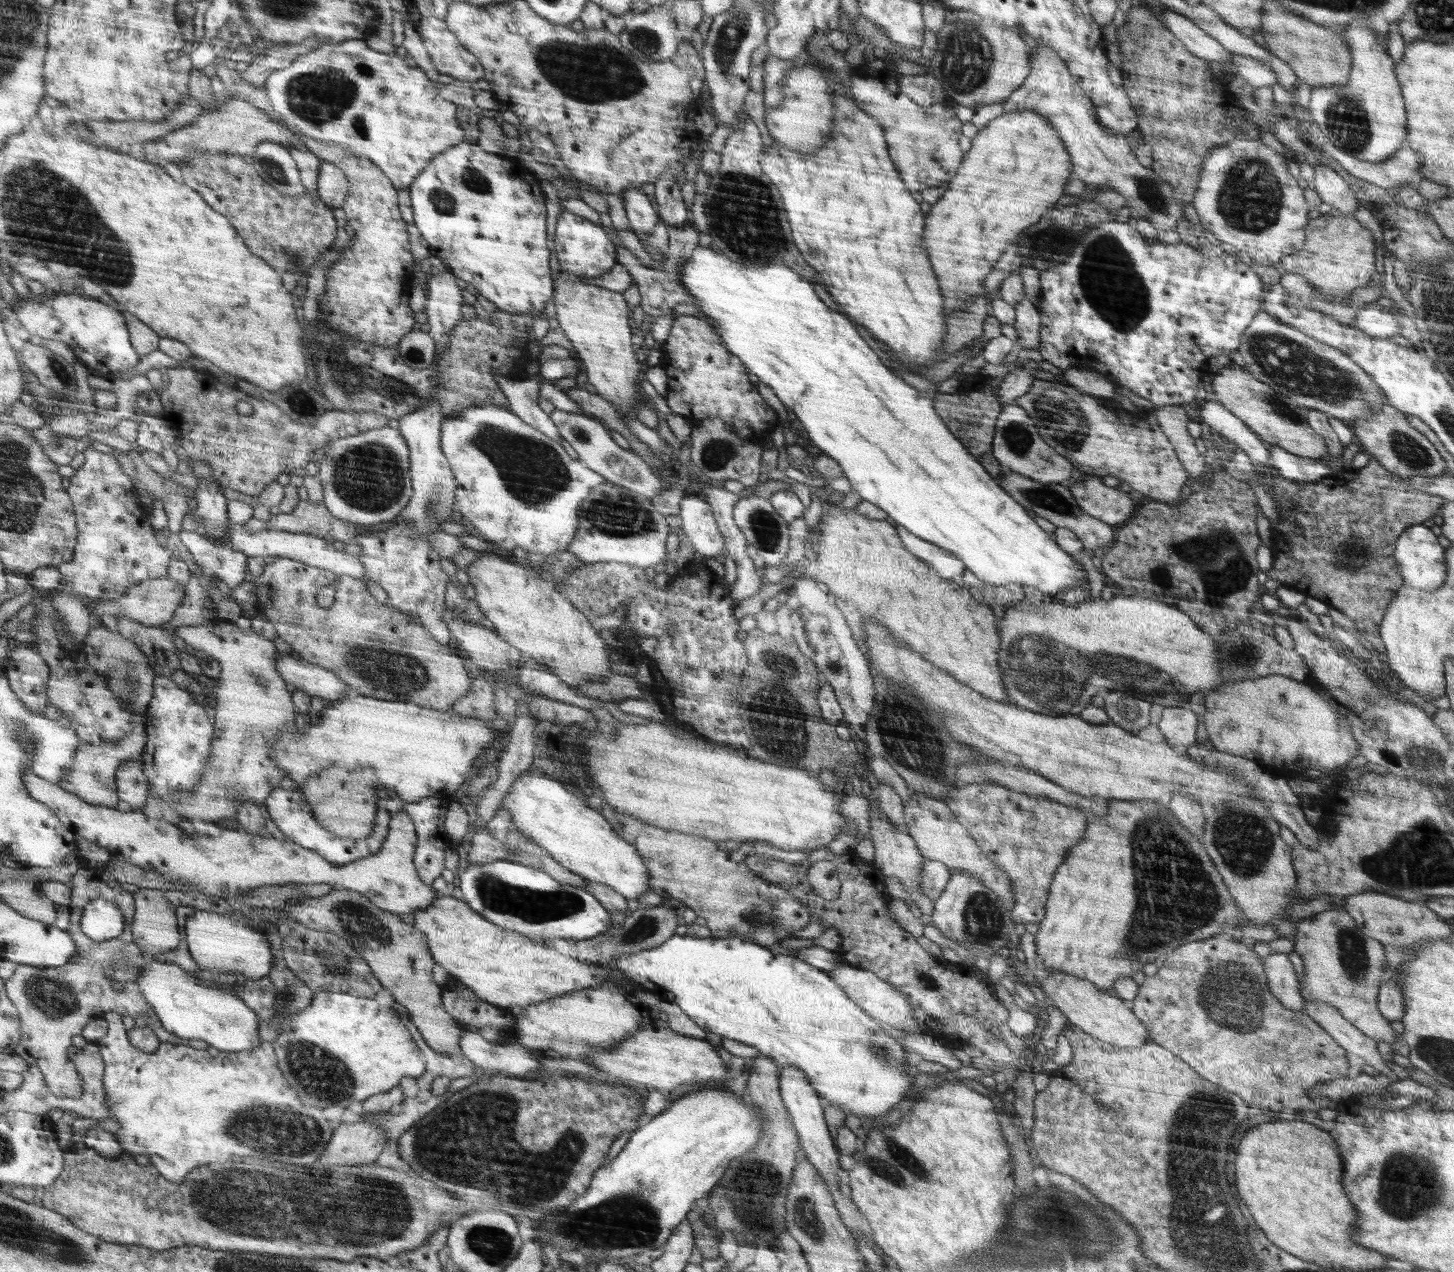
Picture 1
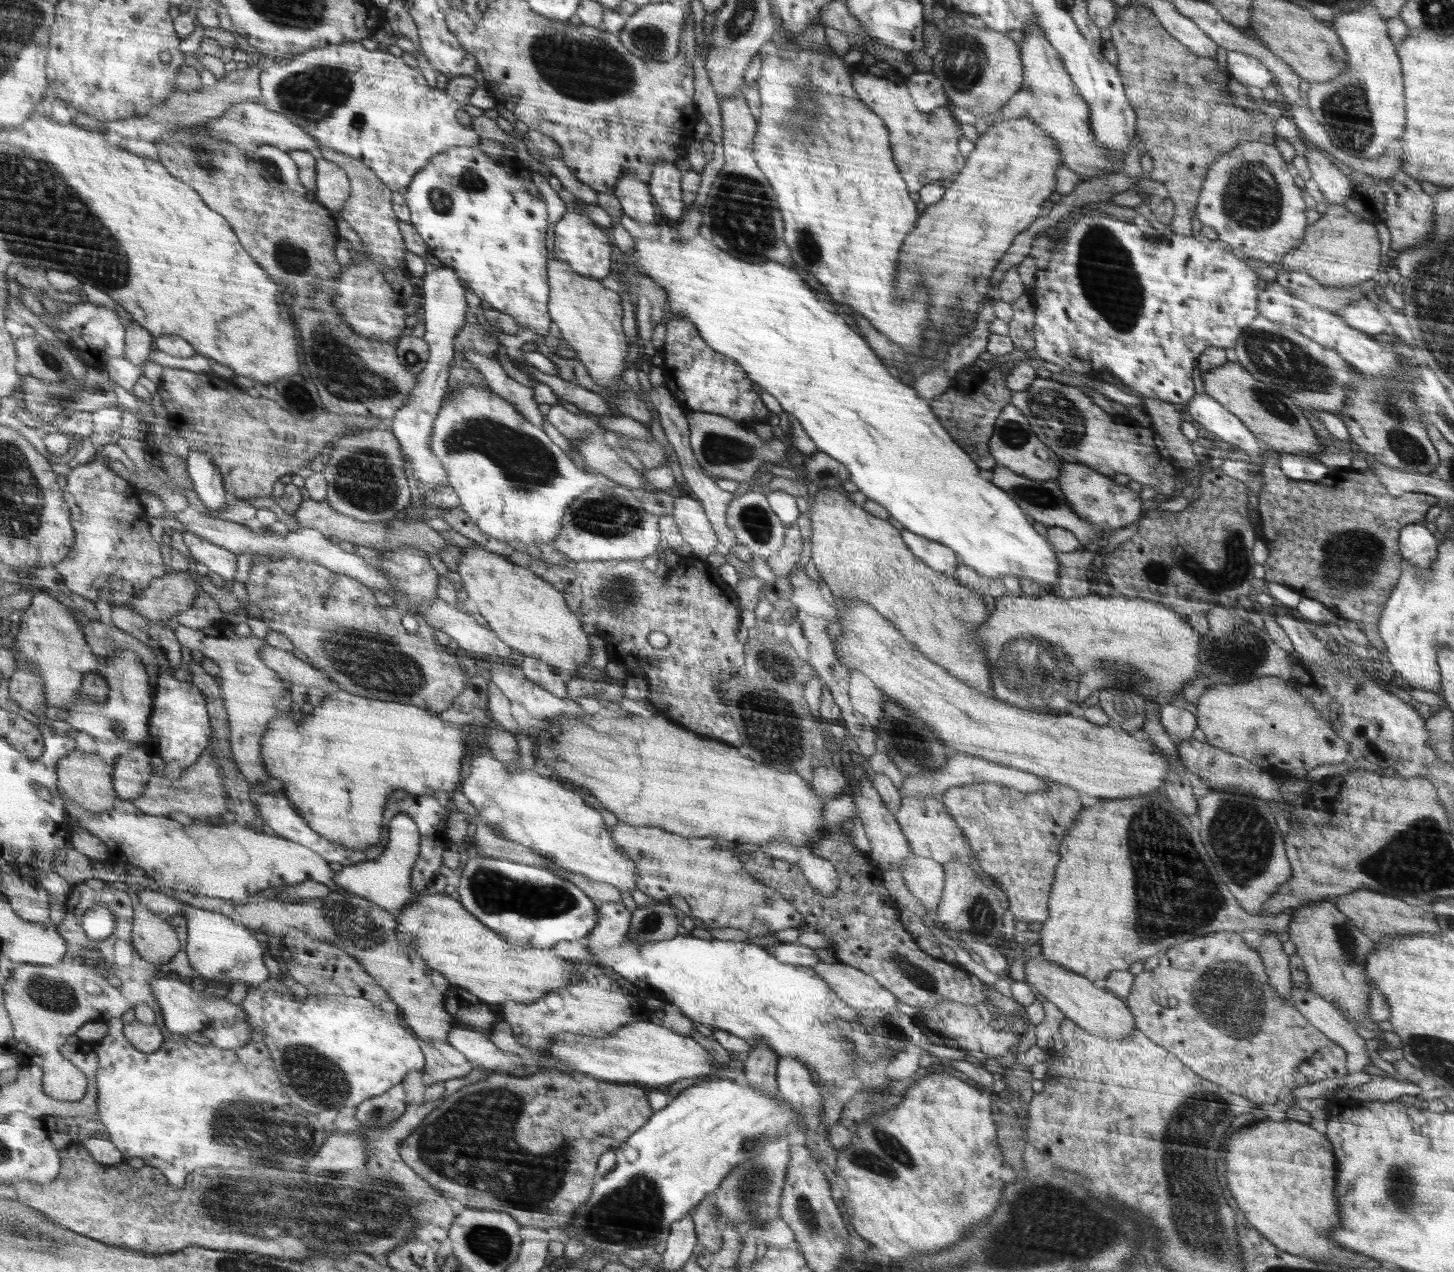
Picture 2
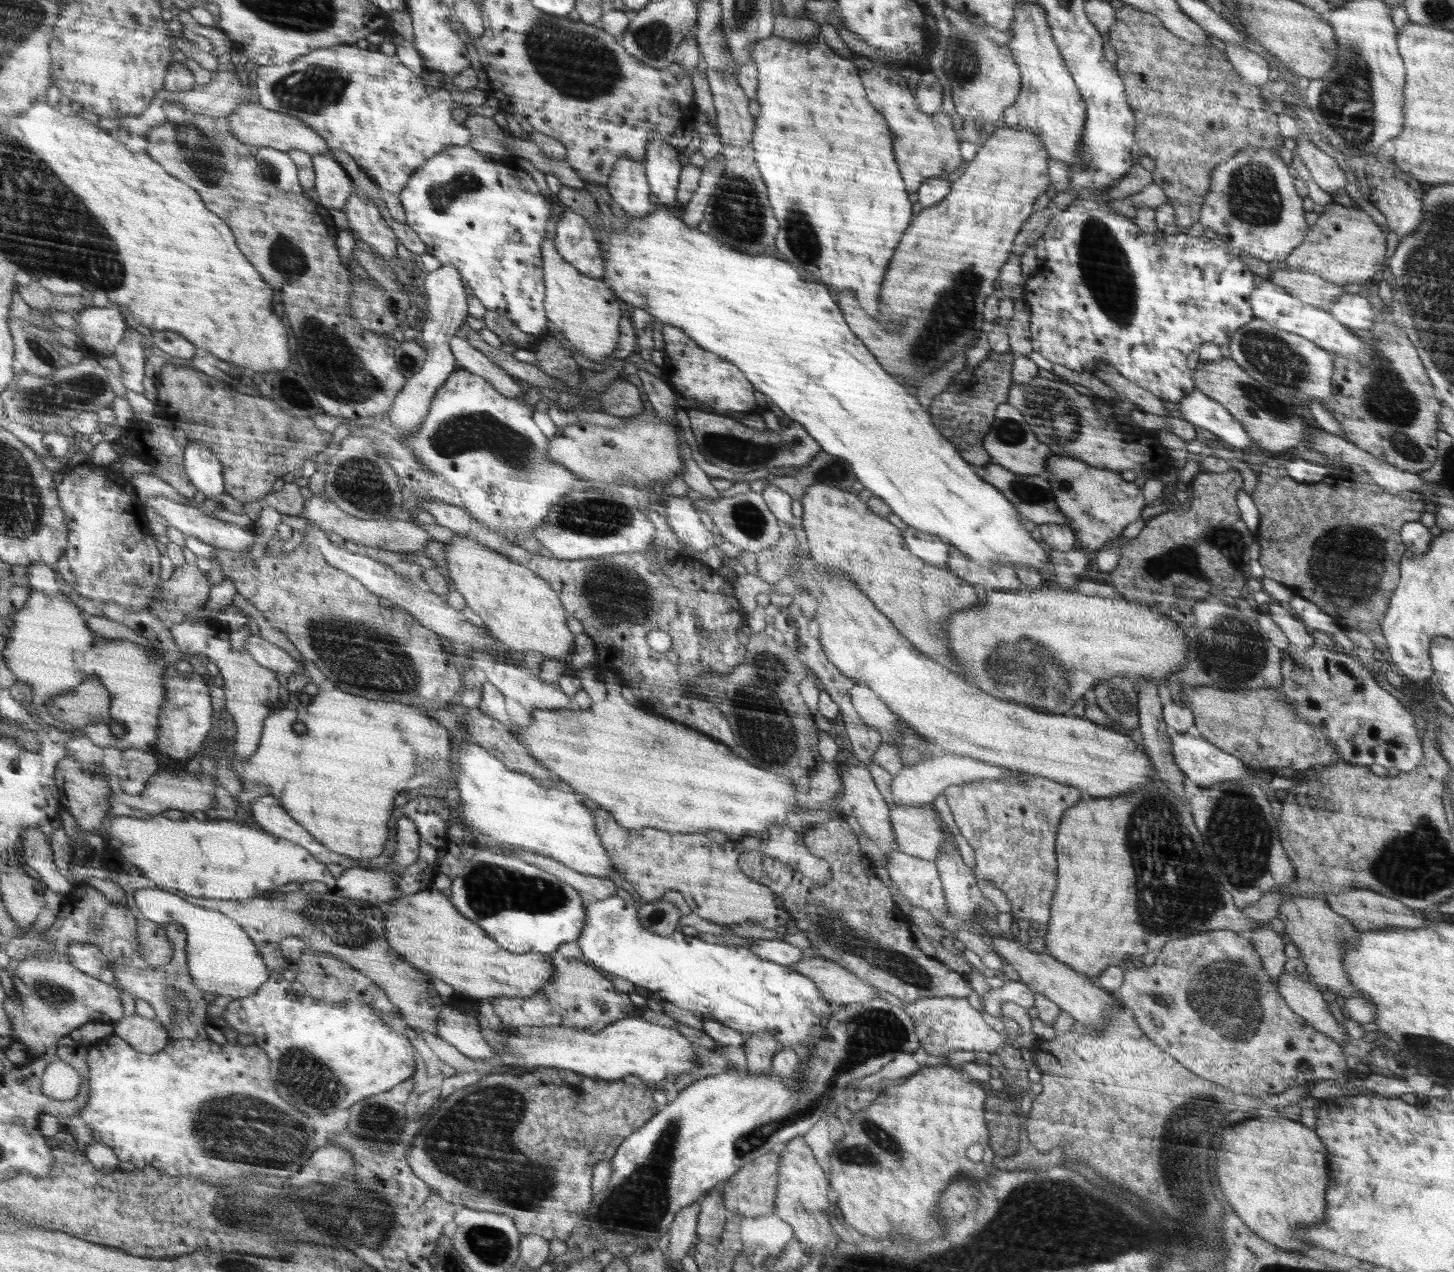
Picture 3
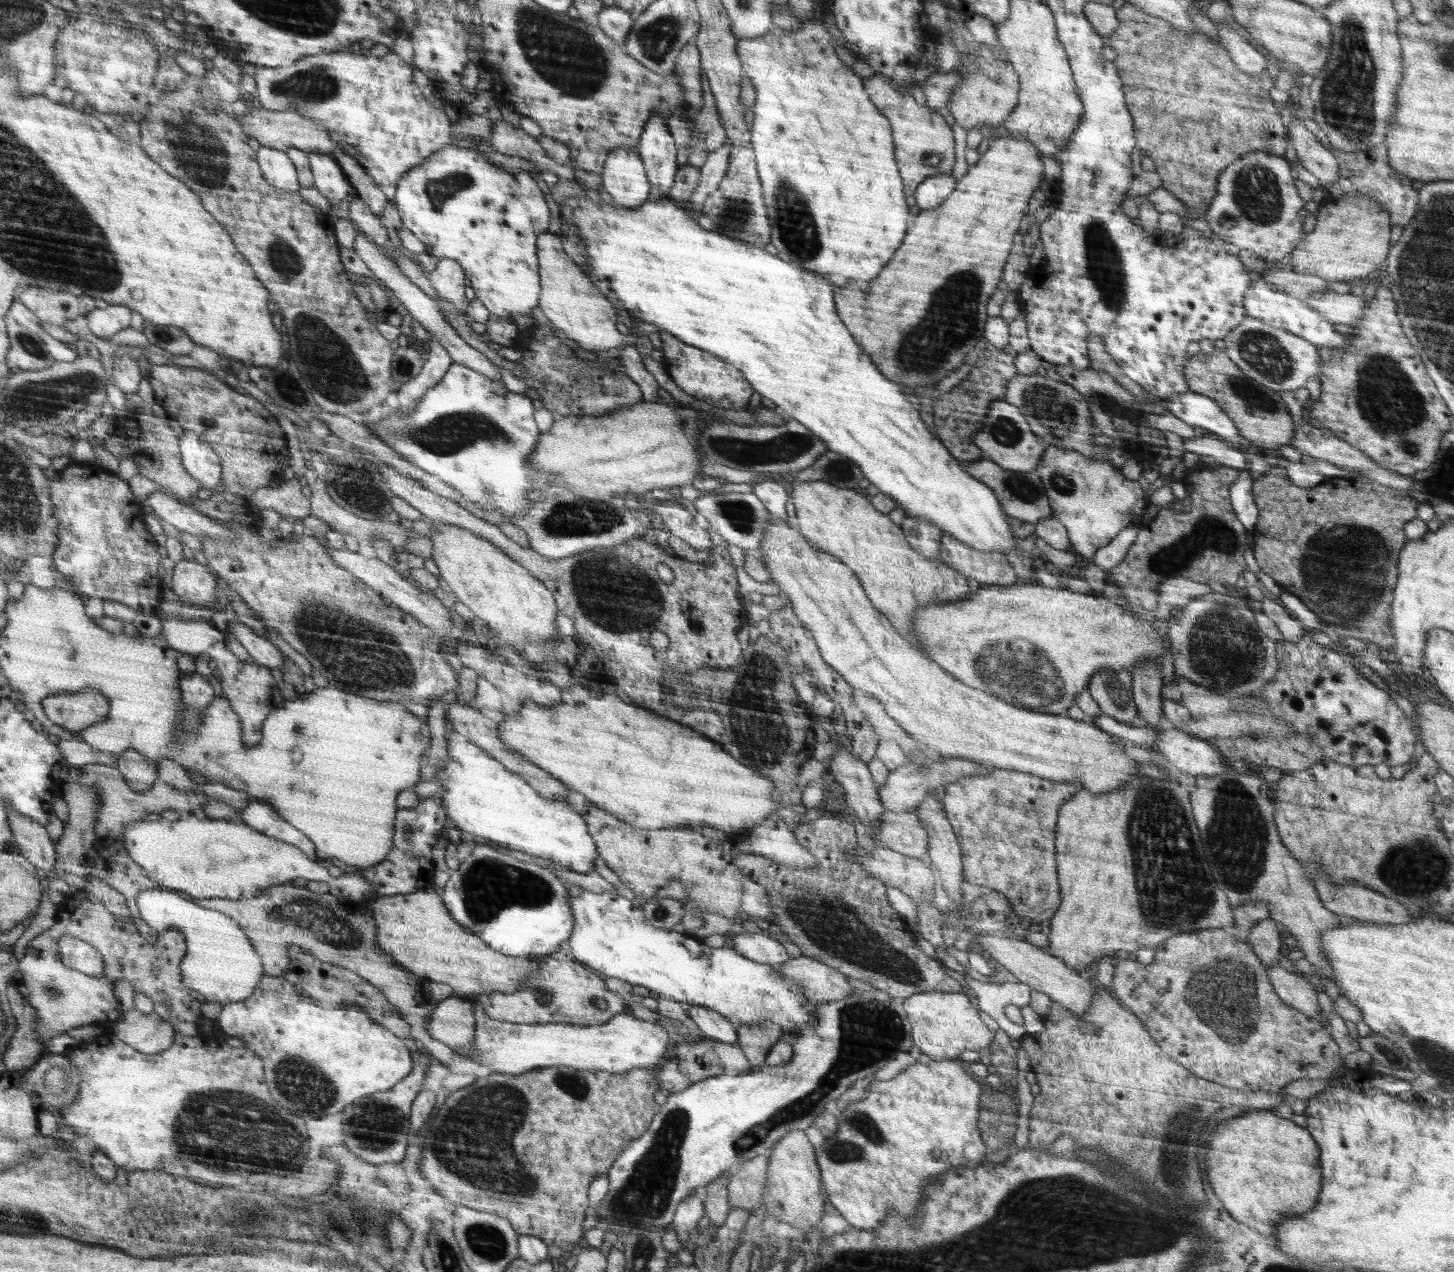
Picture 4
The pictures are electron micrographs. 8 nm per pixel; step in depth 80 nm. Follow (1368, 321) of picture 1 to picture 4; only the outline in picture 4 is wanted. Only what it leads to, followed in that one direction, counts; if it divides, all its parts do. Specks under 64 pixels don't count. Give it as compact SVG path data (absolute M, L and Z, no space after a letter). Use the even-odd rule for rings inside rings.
M1333 291L1311 294L1305 303L1333 324L1348 326L1358 324L1364 318L1364 308L1368 306L1364 297Z

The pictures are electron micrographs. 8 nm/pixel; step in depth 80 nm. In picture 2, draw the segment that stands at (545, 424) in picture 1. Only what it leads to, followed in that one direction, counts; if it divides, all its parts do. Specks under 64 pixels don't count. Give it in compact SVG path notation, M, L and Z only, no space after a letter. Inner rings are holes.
M468 349L465 350L465 358L481 371L492 391L517 407L534 426L542 426L545 416L538 409L539 403L534 400L532 387L522 385L506 375L496 359Z

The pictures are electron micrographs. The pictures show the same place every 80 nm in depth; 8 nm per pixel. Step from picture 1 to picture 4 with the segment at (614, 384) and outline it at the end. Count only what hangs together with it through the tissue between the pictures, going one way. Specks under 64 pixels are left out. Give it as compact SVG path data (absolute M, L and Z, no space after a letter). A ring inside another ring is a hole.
M542 234L537 242L537 254L541 277L540 310L544 316L560 328L566 336L575 340L584 350L605 350L616 346L634 345L636 336L622 336L616 330L614 304L593 285L578 264L566 254L558 234Z

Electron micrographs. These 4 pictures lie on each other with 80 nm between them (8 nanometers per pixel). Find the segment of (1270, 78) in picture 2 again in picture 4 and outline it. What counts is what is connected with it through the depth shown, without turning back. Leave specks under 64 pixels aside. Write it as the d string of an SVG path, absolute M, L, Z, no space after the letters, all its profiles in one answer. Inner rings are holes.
M1218 27L1217 29L1226 52L1243 73L1254 76L1267 70L1266 57L1260 53L1260 48L1250 45L1244 37L1232 28Z

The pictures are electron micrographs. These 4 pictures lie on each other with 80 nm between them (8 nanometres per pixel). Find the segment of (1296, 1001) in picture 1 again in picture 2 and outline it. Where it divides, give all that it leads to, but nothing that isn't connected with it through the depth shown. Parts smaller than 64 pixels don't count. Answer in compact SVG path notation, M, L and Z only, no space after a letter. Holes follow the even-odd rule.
M1274 933L1262 936L1257 953L1261 955L1272 988L1278 996L1290 1001L1294 983L1291 980L1289 956L1283 951L1282 942Z

